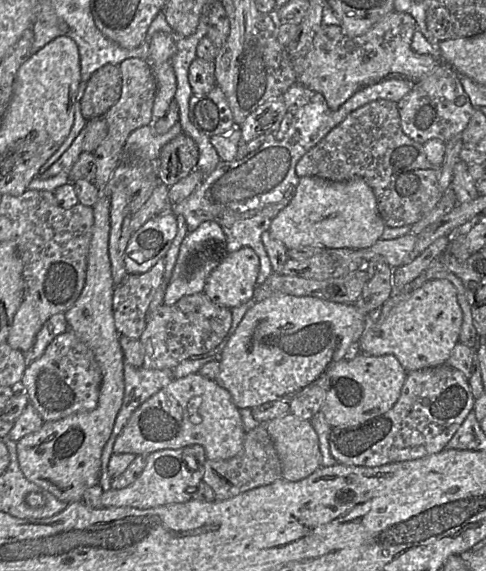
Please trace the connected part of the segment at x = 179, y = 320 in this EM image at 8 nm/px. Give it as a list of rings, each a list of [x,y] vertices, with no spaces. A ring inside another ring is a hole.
[[[205,292],[185,296],[173,305],[161,305],[151,313],[149,308],[146,327],[139,338],[143,349],[143,364],[141,367],[156,370],[174,369],[182,361],[217,347],[227,335],[231,324],[231,309],[213,303]]]

